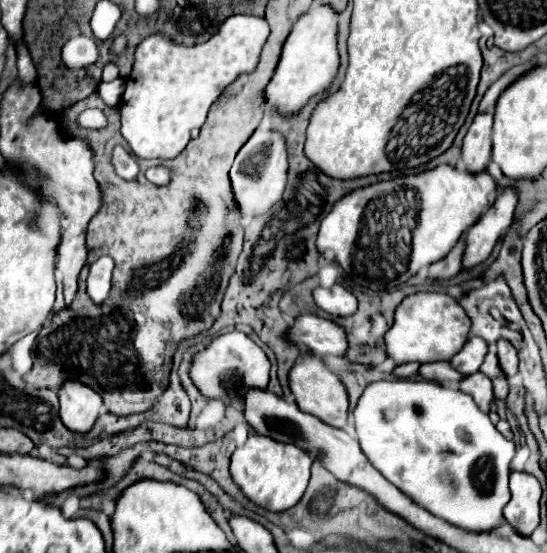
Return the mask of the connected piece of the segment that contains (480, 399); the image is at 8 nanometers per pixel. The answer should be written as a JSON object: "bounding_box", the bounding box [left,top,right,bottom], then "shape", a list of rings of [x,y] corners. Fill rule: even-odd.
{"bounding_box":[458,371,494,413],"shape":[[[478,371],[478,373],[462,379],[458,387],[460,387],[460,391],[468,393],[474,399],[474,403],[480,407],[480,411],[484,411],[484,413],[490,411],[486,407],[494,399],[494,393],[492,393],[492,381],[484,373]]]}

